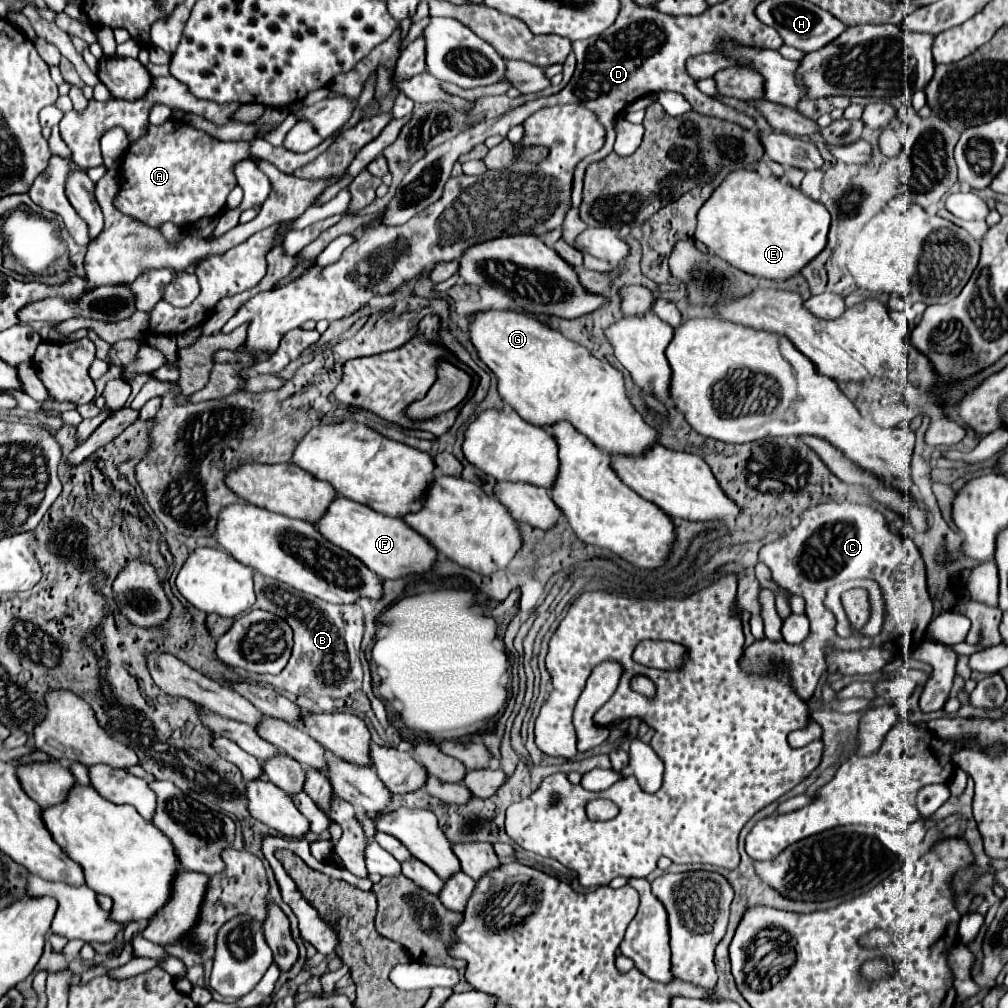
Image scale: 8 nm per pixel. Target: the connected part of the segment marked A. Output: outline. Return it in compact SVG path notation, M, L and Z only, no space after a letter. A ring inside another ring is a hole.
M167 120L161 126L149 124L145 136L141 136L141 140L135 140L121 160L119 166L121 188L113 204L125 216L131 216L133 220L143 222L147 226L161 228L161 224L173 222L175 226L189 230L201 218L213 218L223 214L227 194L237 186L233 168L235 164L247 160L249 156L251 156L249 142L223 142L181 120Z

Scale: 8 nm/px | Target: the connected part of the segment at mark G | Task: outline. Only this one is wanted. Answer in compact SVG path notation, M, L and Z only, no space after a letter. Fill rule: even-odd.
M485 310L475 312L469 318L467 334L475 346L483 364L497 376L499 394L523 420L535 426L549 426L557 420L571 422L581 434L585 434L595 446L605 452L617 454L641 454L649 444L657 442L657 432L647 426L641 414L627 400L627 390L623 384L623 374L607 362L597 360L587 348L567 340L559 330L553 330L539 320L513 310Z

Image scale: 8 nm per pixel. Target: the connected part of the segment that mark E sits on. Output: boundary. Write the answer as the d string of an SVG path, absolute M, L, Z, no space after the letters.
M735 170L701 206L697 220L699 222L695 228L695 240L703 242L715 256L745 274L783 282L799 274L801 268L807 266L825 248L831 216L819 202L807 198L799 188L793 188L777 176L761 178L757 172L751 170Z

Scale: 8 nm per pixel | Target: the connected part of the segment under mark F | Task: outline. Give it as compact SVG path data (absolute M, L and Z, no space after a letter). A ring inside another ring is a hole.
M337 496L325 514L315 522L315 528L335 546L359 558L369 570L387 580L405 578L409 574L427 572L435 562L435 548L403 520L379 514L365 504Z

